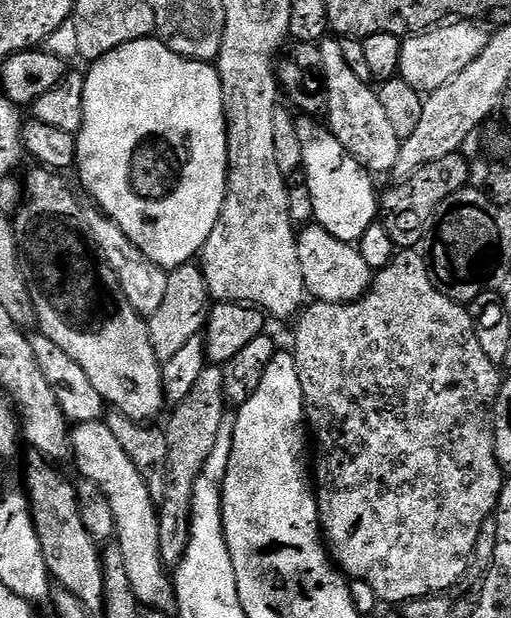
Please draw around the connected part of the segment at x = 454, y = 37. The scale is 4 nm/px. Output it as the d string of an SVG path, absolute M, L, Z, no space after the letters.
M456 18L430 27L420 35L408 35L403 40L399 75L420 93L436 91L445 85L445 81L457 77L461 69L467 68L473 60L481 57L481 51L485 49L489 38L489 31L483 27L486 26L469 19Z

